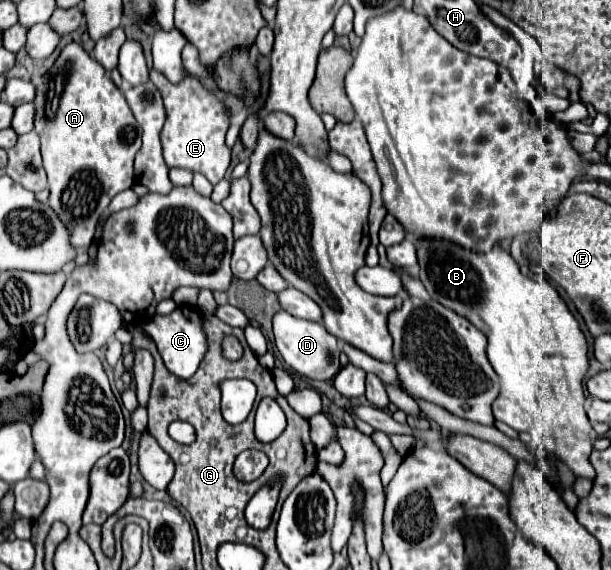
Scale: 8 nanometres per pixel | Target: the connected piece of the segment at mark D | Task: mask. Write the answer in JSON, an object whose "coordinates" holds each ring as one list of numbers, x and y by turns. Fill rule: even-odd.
{"coordinates":[[279,310,273,316,273,334,275,334,275,346,281,352,283,360,293,368,295,372,313,378,313,380,329,380,339,370,339,344,337,338,327,332,327,328,319,322,301,320,285,310]]}

